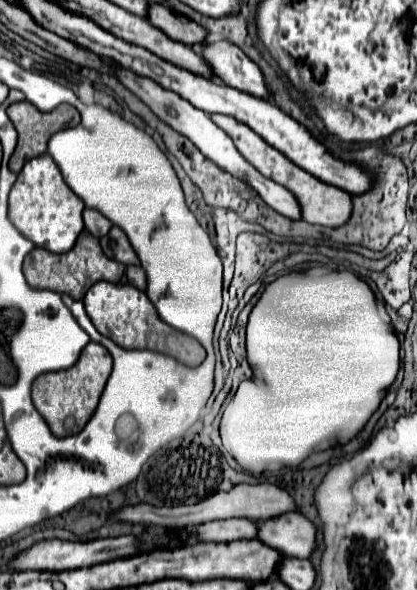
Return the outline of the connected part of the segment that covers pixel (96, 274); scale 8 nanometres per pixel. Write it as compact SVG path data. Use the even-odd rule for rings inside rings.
M87 230L81 232L73 250L69 250L65 254L53 254L53 252L47 252L45 248L33 248L27 254L25 264L23 264L23 274L25 274L25 280L31 288L55 290L55 292L61 292L61 294L69 294L75 300L83 300L85 292L99 280L119 282L123 272L125 272L125 266L115 262L115 260L109 260L101 252L99 240L95 236L91 236Z

